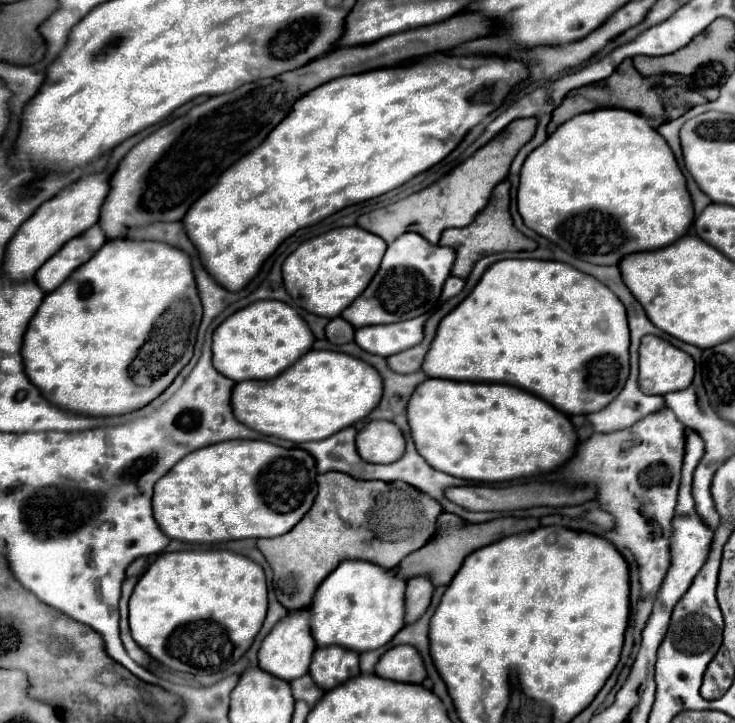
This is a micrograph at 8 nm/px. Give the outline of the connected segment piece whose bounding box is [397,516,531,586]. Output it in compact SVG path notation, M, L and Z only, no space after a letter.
M443 516L443 518L445 518L443 536L433 536L423 548L419 548L417 552L405 556L401 560L401 564L397 566L397 576L399 578L411 580L415 576L429 576L433 586L447 586L453 580L453 576L457 574L457 570L461 568L463 560L471 552L475 552L475 550L479 550L479 548L483 548L483 546L487 546L491 542L497 542L501 538L507 538L511 534L525 532L531 526L529 520L519 520L519 518L511 518L511 516L497 518L497 520L491 520L491 522L485 522L485 524L461 524L457 518L455 518L455 522L453 522L451 516Z

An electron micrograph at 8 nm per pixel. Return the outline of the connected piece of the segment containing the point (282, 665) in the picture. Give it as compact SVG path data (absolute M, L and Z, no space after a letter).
M301 610L275 624L275 628L269 632L269 636L263 640L259 648L259 668L261 670L285 682L301 678L309 672L315 644L311 644L311 630L307 628L307 612L309 610Z

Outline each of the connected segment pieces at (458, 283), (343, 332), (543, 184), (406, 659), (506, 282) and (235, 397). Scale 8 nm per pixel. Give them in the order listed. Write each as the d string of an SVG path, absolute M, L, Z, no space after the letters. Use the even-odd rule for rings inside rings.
M449 276L443 288L445 288L447 296L457 296L457 294L463 290L463 286L465 286L465 280L461 280L461 278L457 278L457 276Z
M333 318L327 328L327 340L331 344L347 344L353 340L353 334L355 334L355 328L351 328L351 324L347 324L343 318Z
M621 108L579 114L561 124L535 148L521 168L517 206L525 224L539 236L551 240L571 256L599 266L619 264L627 254L671 246L687 234L695 218L685 176L665 138L649 126L643 114Z
M411 646L389 648L377 662L375 674L405 684L421 684L427 676L419 652L415 652Z
M499 260L483 274L483 278L473 288L473 292L453 312L449 312L441 320L441 324L437 328L437 336L431 344L431 352L427 352L427 354L429 356L423 362L423 372L427 372L427 376L431 376L431 378L511 384L511 386L523 388L523 390L547 400L549 404L553 404L555 408L559 408L561 412L565 412L569 416L593 414L593 412L599 412L601 408L605 408L607 404L611 404L615 400L615 396L619 396L619 392L623 390L623 386L629 378L629 326L627 326L627 316L625 316L625 308L623 308L621 300L597 278L583 274L565 262L555 262L555 260Z
M311 350L299 364L287 368L275 380L239 382L231 394L235 418L249 428L291 440L295 444L325 440L339 430L367 418L383 396L383 378L375 368L355 356L333 350Z

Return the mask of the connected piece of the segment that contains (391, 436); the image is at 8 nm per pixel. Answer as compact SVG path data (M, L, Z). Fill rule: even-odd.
M369 422L357 434L357 452L371 464L393 464L405 452L405 438L393 422Z

